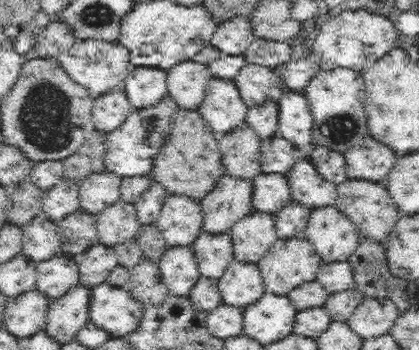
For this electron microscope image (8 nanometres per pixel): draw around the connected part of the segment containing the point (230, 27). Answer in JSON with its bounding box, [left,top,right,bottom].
[210,16,254,55]

